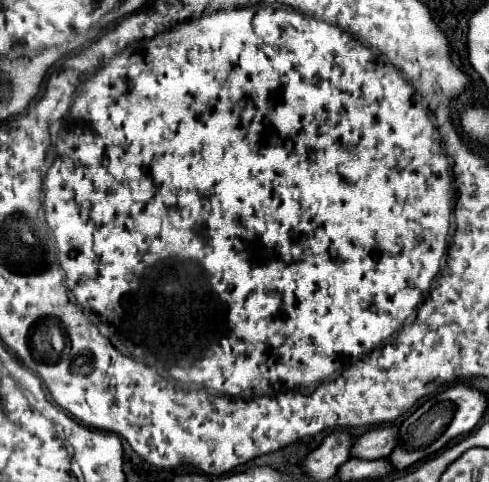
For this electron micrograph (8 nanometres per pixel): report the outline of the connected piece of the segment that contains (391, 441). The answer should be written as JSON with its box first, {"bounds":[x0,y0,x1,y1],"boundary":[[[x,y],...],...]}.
{"bounds":[352,426,400,460],"boundary":[[[386,426],[386,428],[374,428],[362,434],[352,448],[352,456],[364,458],[364,460],[376,460],[386,458],[396,448],[400,426]]]}

